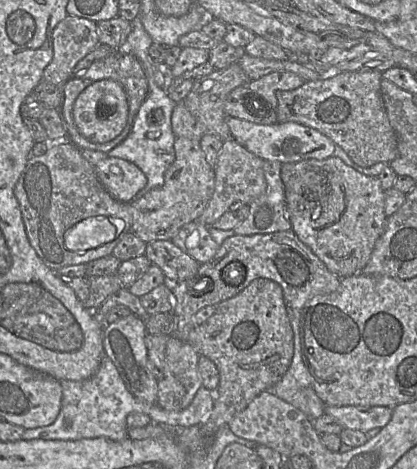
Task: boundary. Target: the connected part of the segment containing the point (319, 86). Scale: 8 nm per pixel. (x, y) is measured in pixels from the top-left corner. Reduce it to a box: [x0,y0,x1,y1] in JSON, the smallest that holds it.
[276,71,398,167]

